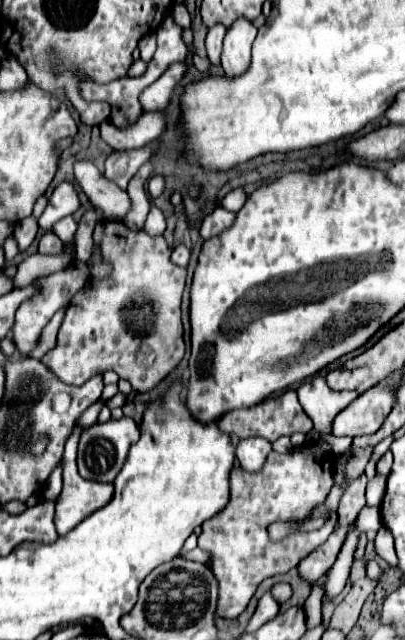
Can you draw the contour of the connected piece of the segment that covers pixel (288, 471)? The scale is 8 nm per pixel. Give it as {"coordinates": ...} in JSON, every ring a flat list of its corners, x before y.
{"coordinates":[[305,444,285,454,271,452,259,472,247,472,241,466,231,470,231,500,225,510,201,526,203,532,199,536,199,548,209,552,209,568,215,572,219,584,217,618,237,618,265,578,289,572,301,558,325,542,325,532,331,530,337,520,333,512,323,528,311,532,291,530,279,544,269,538,267,528,273,522,295,524,291,518,305,522,317,506,323,506,333,488,333,466,333,454]]}

